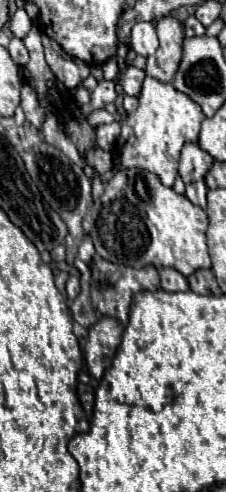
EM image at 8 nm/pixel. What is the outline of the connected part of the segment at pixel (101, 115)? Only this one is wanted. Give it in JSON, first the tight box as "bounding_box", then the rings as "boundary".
{"bounding_box":[86,109,114,128],"boundary":[[[99,109],[88,116],[86,120],[90,126],[96,128],[100,125],[112,123],[114,121],[114,117],[105,109]]]}

